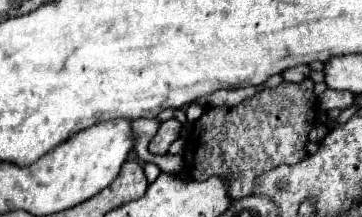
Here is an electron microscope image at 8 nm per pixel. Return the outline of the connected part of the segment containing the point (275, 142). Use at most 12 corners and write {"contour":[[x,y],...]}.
{"contour":[[282,82],[194,124],[194,180],[232,200],[308,156],[314,82]]}

